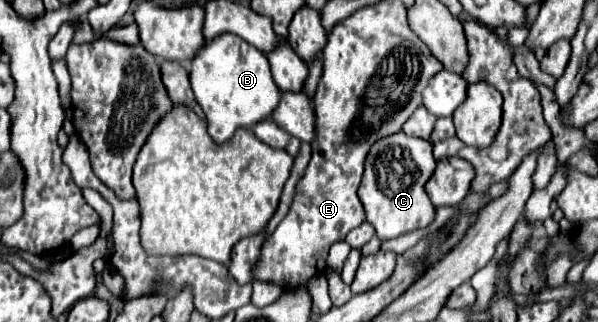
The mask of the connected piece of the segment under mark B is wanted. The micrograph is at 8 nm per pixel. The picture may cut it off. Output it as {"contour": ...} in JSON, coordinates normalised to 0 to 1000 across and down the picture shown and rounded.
{"contour":[[[368,106],[365,118],[341,130],[318,193],[318,267],[328,317],[341,342],[348,410],[361,447],[381,435],[398,391],[418,398],[421,385],[452,366],[468,317],[468,280],[455,248],[445,174],[391,106]]]}

